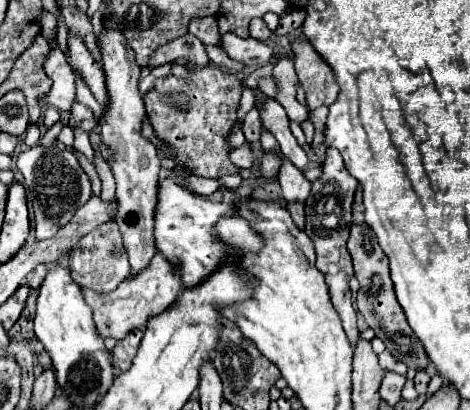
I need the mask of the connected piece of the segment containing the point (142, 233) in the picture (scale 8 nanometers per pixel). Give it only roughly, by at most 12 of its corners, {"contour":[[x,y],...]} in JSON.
{"contour":[[103,25],[109,107],[101,141],[115,155],[115,223],[131,273],[151,239],[159,157],[141,137],[141,67],[119,29]]}

